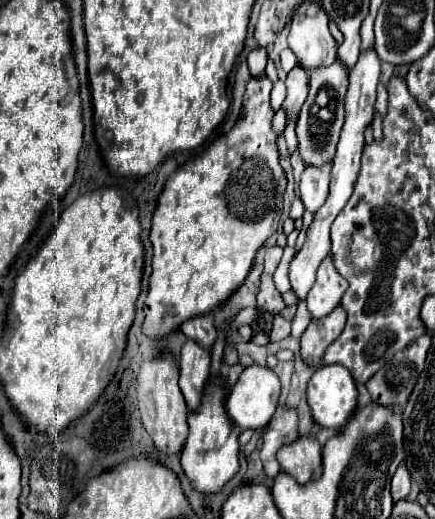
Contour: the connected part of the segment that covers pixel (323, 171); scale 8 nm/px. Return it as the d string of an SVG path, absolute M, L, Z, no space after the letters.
M306 164L302 178L300 178L300 198L306 206L306 210L316 212L322 202L326 200L326 186L330 178L330 164L324 166L312 166Z

